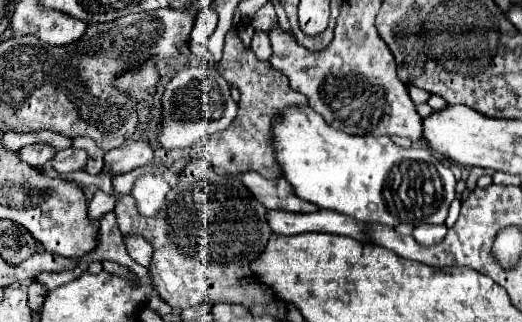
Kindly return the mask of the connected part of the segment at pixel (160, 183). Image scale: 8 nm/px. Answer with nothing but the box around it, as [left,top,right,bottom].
[132,175,170,217]

